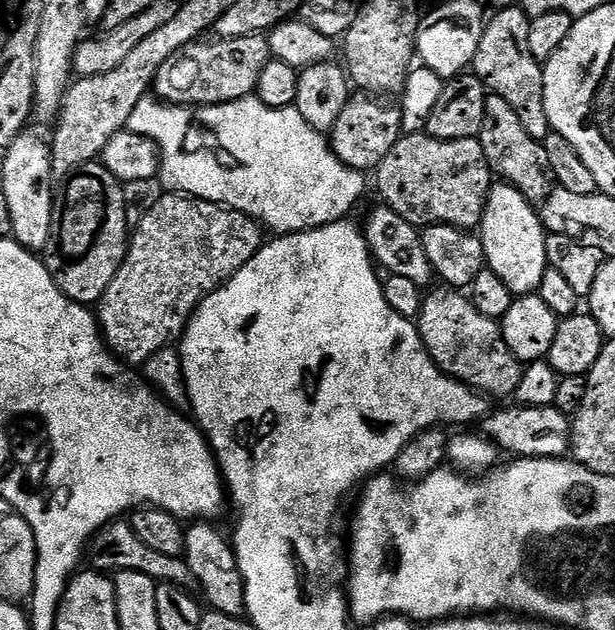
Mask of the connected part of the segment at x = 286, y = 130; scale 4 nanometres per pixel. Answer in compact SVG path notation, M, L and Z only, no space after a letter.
M148 95L141 99L141 103L137 103L137 107L133 107L133 115L129 115L126 132L147 137L158 149L160 166L157 181L164 185L162 187L164 190L178 191L197 199L226 205L228 209L235 209L246 217L254 217L260 225L268 230L276 229L274 232L279 235L300 233L303 229L315 229L318 225L328 225L331 221L344 220L350 214L347 212L362 199L363 192L367 189L367 181L369 185L368 174L364 170L354 169L345 163L341 163L341 159L337 159L335 152L331 150L328 138L320 130L313 128L309 123L305 123L305 119L299 114L298 109L294 107L274 109L265 103L261 103L258 96L255 95L224 105L169 105L154 95Z

